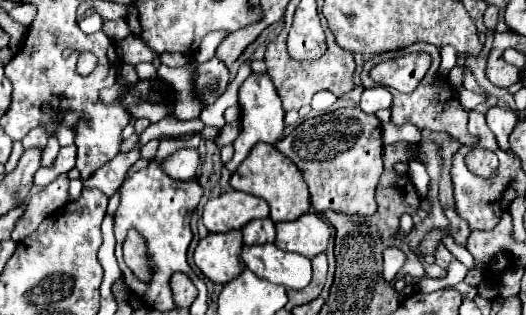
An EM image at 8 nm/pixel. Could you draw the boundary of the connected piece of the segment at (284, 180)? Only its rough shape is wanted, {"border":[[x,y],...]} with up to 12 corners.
{"border":[[259,143],[229,179],[261,197],[271,219],[309,211],[299,169]]}

